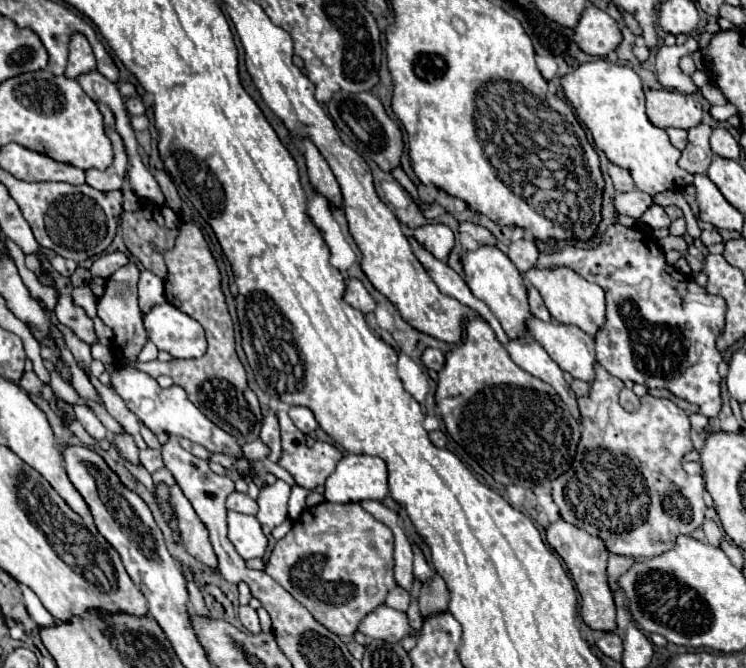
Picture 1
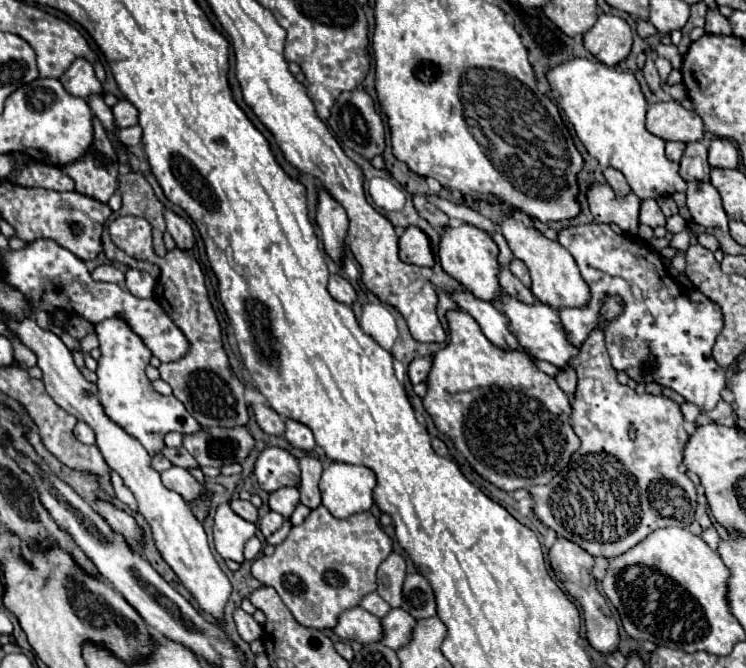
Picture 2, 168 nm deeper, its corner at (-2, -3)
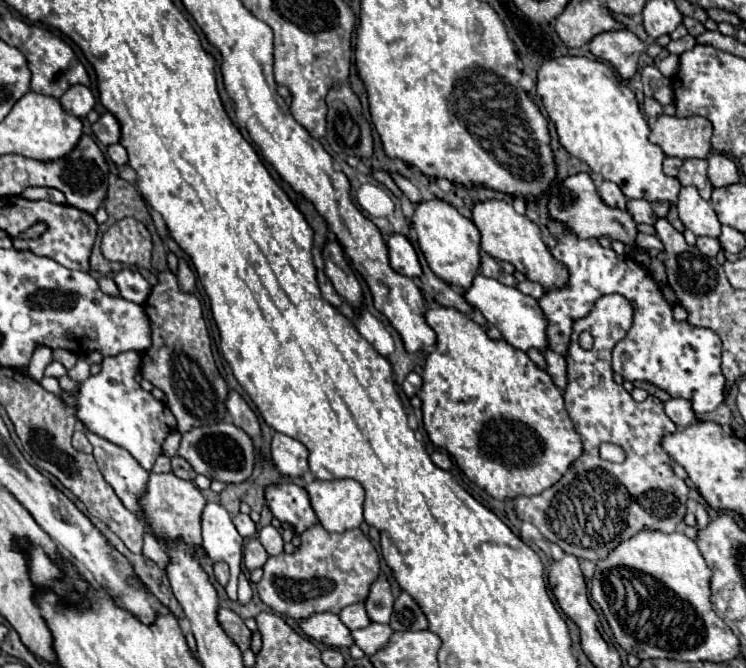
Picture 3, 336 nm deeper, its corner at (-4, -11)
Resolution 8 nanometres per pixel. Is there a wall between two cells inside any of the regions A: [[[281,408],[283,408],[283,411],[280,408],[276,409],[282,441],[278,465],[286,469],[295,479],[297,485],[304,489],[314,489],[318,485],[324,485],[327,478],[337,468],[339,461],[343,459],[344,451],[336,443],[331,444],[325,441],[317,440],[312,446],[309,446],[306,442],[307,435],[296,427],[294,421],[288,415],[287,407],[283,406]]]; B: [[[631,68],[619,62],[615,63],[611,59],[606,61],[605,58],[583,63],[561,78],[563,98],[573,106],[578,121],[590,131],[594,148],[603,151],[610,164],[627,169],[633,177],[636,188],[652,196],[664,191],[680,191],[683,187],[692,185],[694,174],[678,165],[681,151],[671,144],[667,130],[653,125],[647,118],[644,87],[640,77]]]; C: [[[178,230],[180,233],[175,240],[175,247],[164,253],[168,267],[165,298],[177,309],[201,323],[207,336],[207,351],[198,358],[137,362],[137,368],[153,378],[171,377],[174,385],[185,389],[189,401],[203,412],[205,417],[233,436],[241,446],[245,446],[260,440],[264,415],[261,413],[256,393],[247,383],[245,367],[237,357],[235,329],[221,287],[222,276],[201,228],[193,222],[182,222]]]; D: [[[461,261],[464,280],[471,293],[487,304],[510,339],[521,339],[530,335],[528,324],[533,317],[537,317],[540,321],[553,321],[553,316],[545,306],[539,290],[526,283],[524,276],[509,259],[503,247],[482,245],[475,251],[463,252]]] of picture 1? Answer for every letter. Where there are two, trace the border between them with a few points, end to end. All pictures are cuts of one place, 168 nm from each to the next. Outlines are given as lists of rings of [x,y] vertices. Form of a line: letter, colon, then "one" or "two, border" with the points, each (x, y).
A: one
B: one
C: one
D: two, border (526, 283), (528, 305), (530, 312), (534, 316)

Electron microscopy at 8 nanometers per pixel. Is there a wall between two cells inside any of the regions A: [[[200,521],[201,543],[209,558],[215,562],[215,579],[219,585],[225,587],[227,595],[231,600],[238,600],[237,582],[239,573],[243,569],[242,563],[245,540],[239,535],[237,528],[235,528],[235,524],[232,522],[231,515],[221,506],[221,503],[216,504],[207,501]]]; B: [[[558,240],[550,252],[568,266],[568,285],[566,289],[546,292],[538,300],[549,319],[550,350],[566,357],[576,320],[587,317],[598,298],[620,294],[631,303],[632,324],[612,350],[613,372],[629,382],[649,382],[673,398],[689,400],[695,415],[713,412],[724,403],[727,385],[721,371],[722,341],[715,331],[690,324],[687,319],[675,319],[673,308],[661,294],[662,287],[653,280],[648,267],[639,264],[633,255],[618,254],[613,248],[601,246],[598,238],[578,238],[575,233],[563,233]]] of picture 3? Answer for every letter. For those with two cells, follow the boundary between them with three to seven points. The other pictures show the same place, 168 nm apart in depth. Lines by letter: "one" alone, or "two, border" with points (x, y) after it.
A: two, border (215, 563), (217, 561), (224, 561), (228, 565), (229, 576), (225, 587)
B: one

